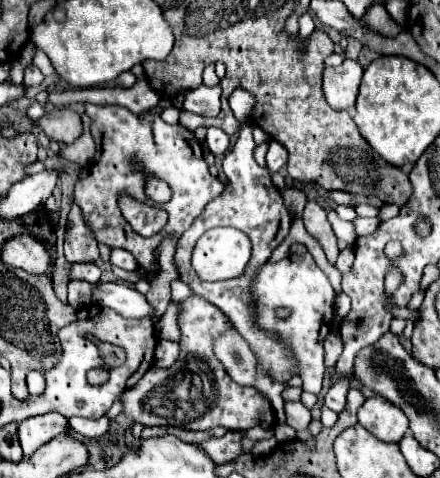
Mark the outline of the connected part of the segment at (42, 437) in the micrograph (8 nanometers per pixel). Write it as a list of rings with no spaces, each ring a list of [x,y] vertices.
[[[57,412],[33,416],[33,418],[19,422],[17,434],[19,434],[23,454],[25,456],[33,454],[39,446],[47,444],[49,440],[53,440],[55,436],[65,432],[65,426],[67,426],[67,418]]]

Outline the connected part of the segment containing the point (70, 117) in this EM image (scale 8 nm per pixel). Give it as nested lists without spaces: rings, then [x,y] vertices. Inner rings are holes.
[[[55,108],[55,110],[47,112],[35,124],[55,142],[73,144],[83,134],[81,116],[77,112],[73,112],[71,108],[67,108],[67,110],[65,108]],[[65,114],[67,114],[67,120],[65,120]]]

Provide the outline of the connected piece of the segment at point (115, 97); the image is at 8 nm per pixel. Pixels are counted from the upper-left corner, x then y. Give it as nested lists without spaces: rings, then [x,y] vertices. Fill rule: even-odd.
[[[139,80],[131,88],[121,86],[105,86],[105,88],[81,88],[81,90],[65,90],[51,92],[47,104],[53,106],[69,106],[75,102],[95,102],[95,104],[121,104],[135,114],[147,112],[159,104],[157,92],[145,82]]]

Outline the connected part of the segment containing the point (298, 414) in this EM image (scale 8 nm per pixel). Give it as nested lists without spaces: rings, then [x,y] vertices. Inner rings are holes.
[[[287,402],[285,414],[287,414],[287,424],[291,428],[295,428],[295,432],[297,432],[297,440],[303,442],[309,450],[313,450],[315,448],[315,436],[309,432],[311,412],[301,402]]]

